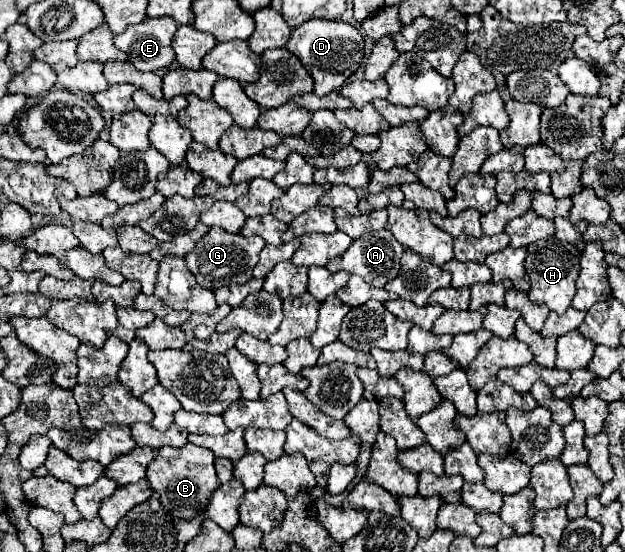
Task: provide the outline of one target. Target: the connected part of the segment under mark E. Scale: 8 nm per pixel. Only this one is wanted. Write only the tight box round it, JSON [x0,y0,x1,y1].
[115,16,177,72]

